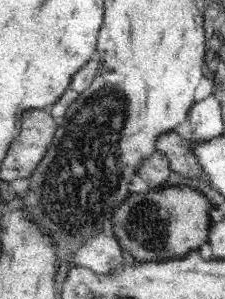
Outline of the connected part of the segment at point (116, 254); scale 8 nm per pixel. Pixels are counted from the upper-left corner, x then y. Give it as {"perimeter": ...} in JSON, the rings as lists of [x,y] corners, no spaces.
{"perimeter":[[[105,229],[99,232],[99,236],[91,237],[78,248],[74,254],[75,265],[102,275],[119,272],[125,262],[123,250],[122,244],[111,229]]]}

